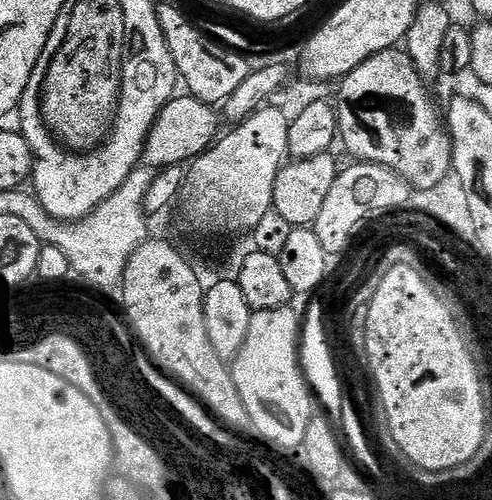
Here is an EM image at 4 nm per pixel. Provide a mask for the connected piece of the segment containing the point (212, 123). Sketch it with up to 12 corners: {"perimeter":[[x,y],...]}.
{"perimeter":[[177,94],[158,113],[143,162],[192,163],[216,143],[213,104]]}

